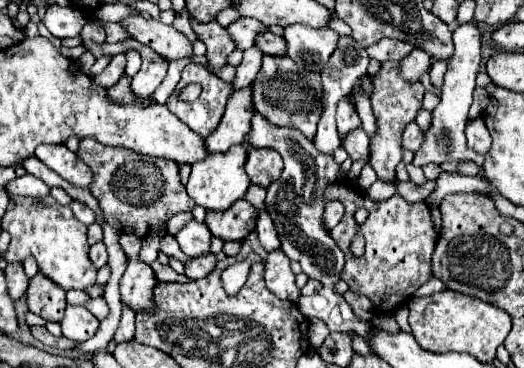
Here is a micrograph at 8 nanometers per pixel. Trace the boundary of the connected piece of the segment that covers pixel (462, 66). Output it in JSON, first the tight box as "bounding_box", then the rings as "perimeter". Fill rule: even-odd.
{"bounding_box":[413,22,483,168],"perimeter":[[[471,22],[461,24],[453,32],[453,44],[455,44],[455,52],[453,52],[453,60],[451,58],[447,60],[447,72],[445,72],[445,80],[441,86],[439,104],[431,112],[431,126],[423,132],[425,134],[423,144],[415,152],[413,166],[419,166],[419,168],[427,166],[427,164],[441,166],[443,162],[475,162],[477,166],[483,164],[483,156],[469,150],[467,140],[463,136],[463,128],[467,124],[467,112],[469,112],[469,106],[473,100],[475,76],[477,76],[479,64],[481,64],[481,32]]]}

